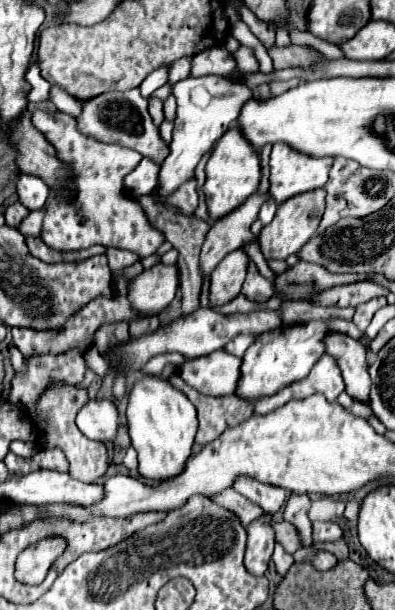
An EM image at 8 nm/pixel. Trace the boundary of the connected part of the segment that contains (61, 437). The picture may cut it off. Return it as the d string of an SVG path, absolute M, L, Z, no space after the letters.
M48 389L36 407L36 415L42 419L38 429L38 441L44 449L50 447L60 447L68 461L70 461L70 475L82 483L96 483L100 477L104 477L106 469L108 469L108 449L98 443L98 441L90 441L88 437L82 437L80 429L74 423L74 417L78 413L78 409L88 401L88 393L84 389L62 389L62 393L58 393L58 389Z

